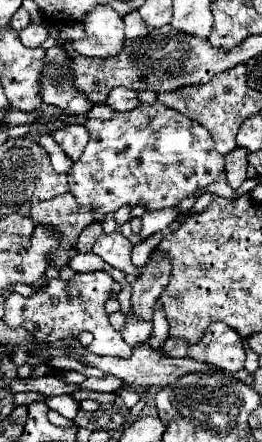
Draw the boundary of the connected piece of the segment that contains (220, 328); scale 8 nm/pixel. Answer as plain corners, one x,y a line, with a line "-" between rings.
214,322
212,326
208,326
206,334
196,346
188,346
186,342
178,342
178,340
166,340
164,352
168,356
176,356
176,358
188,356
200,362
208,362
220,370
238,372
244,368
244,360
246,360
242,342
244,338
236,334
236,330
232,330
224,322

